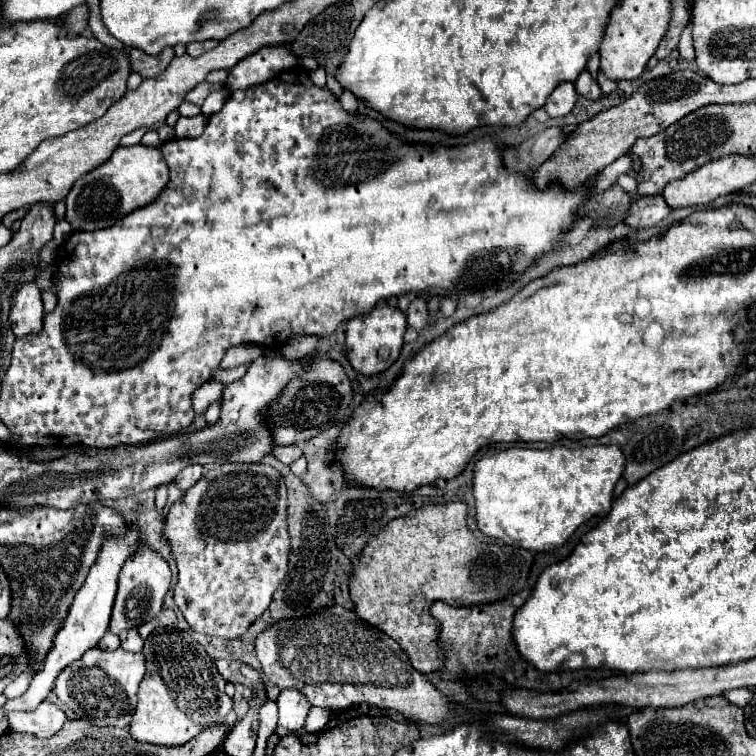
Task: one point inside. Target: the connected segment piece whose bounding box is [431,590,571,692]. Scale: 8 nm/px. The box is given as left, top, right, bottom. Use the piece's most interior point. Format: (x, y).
(476, 638)

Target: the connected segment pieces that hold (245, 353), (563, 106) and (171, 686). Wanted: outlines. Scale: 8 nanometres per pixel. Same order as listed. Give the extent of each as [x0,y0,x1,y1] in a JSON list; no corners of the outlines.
[[221,344,263,370],[543,82,577,118],[129,628,233,746]]

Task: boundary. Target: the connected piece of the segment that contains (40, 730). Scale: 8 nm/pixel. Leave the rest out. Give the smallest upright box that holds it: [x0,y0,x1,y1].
[9,700,65,738]

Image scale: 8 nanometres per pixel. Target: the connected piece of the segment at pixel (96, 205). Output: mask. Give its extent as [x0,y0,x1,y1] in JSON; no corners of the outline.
[65,146,169,230]

